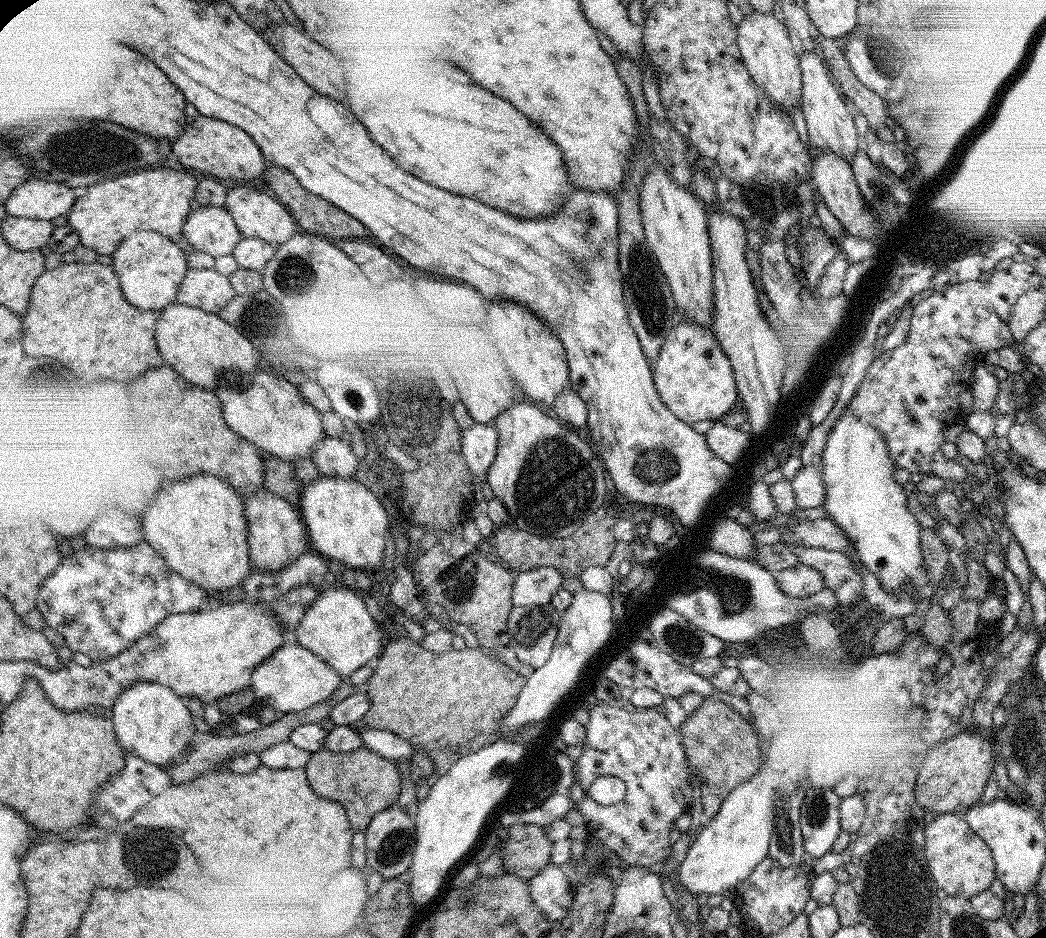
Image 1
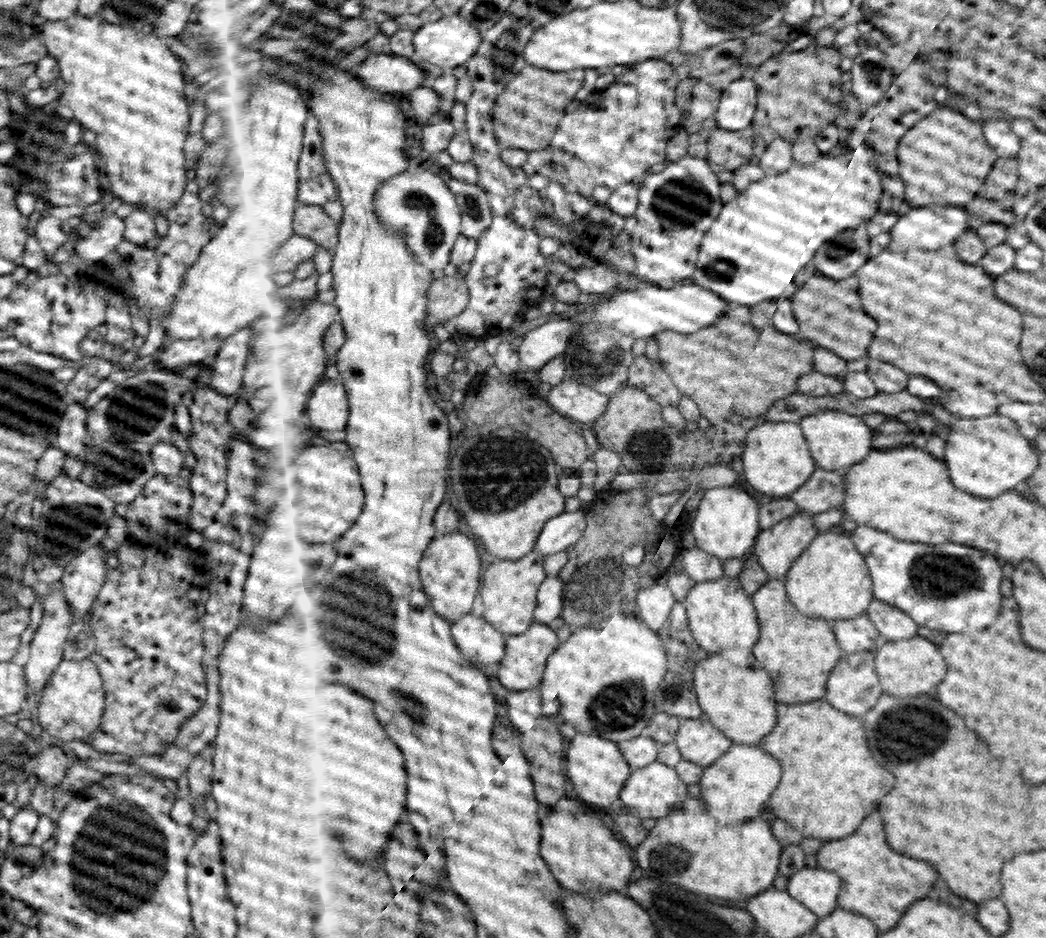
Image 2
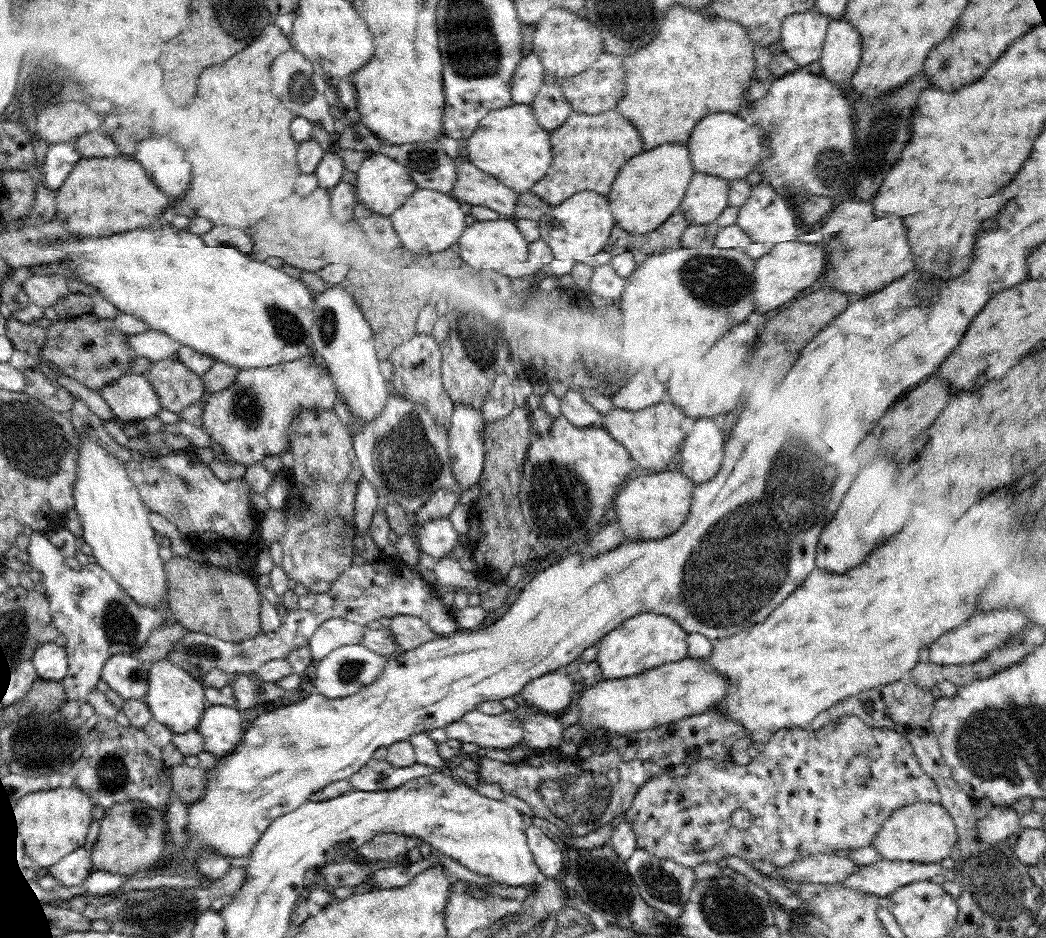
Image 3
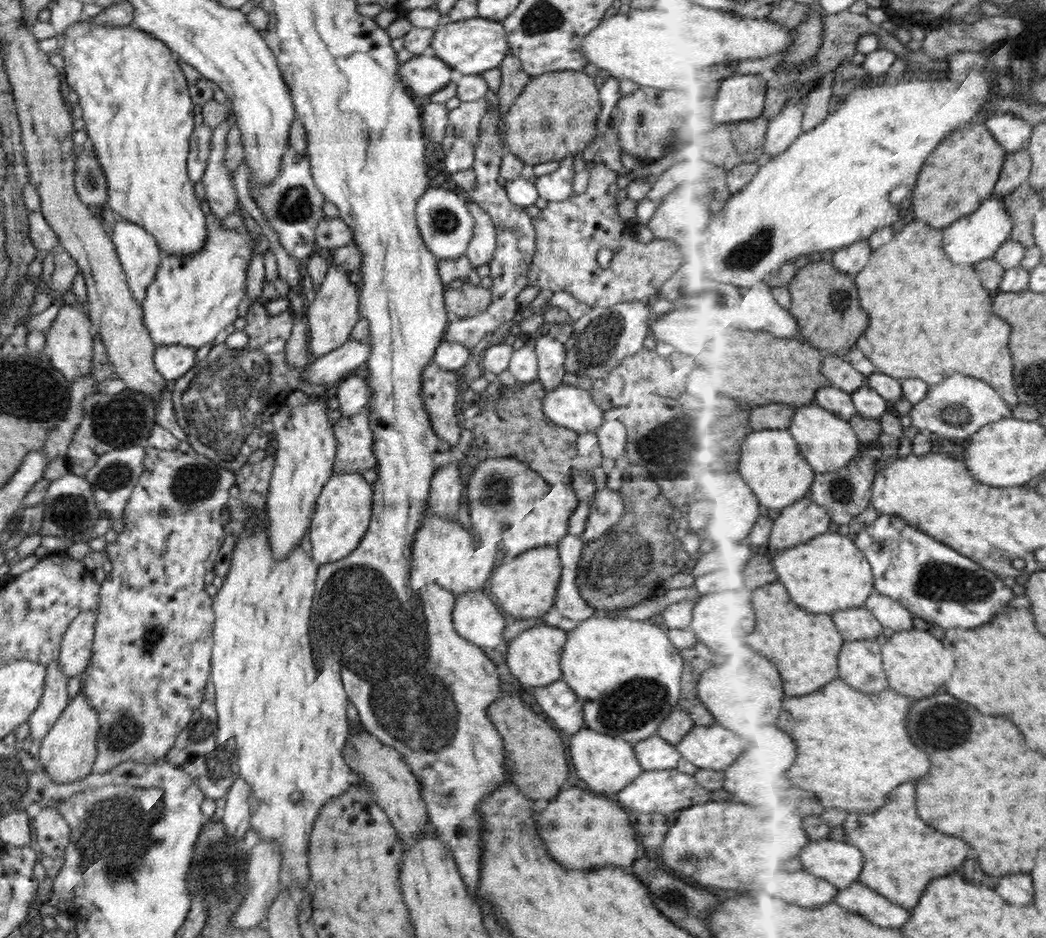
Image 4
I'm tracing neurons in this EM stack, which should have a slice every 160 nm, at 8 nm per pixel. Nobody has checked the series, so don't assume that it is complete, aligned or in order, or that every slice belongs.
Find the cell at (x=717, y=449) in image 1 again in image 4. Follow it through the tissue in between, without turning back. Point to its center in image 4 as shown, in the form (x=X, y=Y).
(x=354, y=393)

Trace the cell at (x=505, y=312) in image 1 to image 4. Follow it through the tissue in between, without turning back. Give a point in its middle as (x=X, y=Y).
(x=445, y=558)

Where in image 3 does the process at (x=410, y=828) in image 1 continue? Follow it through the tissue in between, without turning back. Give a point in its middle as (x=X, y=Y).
(x=229, y=242)

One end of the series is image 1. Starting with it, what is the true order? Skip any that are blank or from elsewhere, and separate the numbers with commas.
1, 2, 3, 4

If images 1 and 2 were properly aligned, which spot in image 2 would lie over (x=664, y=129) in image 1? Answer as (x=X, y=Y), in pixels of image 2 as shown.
(x=219, y=677)

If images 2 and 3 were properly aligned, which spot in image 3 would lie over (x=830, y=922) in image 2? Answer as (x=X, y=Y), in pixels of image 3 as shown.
(x=837, y=5)

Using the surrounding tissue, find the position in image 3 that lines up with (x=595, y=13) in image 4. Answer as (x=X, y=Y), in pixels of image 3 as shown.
(x=99, y=574)

